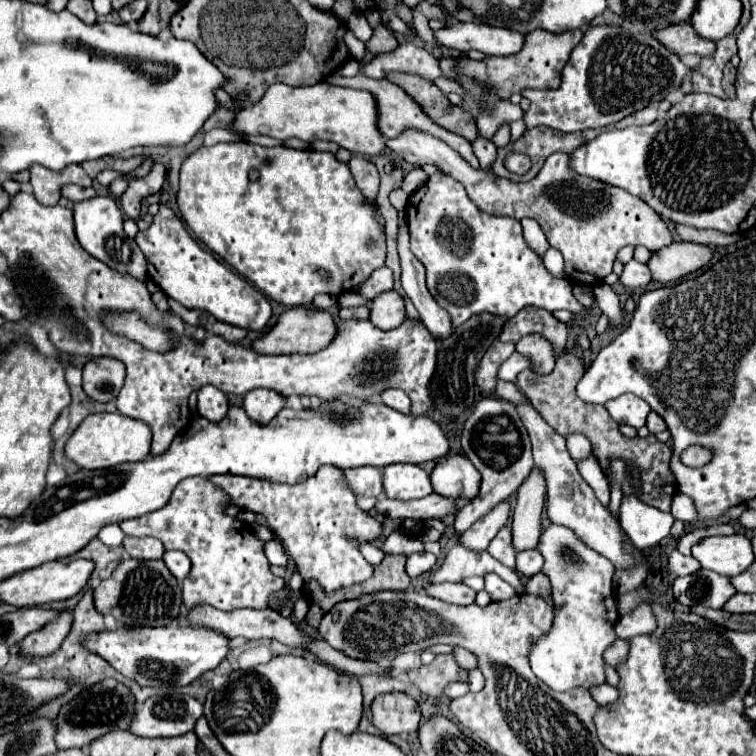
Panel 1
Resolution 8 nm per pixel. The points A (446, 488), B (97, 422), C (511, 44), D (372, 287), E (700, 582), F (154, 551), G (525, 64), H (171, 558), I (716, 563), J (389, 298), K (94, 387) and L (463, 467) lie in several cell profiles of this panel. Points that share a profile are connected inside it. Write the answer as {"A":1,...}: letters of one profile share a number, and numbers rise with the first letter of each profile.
{"A":1,"B":2,"C":3,"D":4,"E":5,"F":6,"G":7,"H":8,"I":9,"J":10,"K":11,"L":1}

